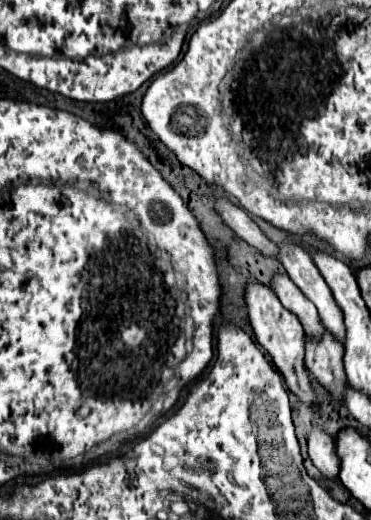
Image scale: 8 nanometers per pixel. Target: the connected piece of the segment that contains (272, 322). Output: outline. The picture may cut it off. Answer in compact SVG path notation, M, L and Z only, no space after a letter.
M250 280L246 284L246 306L248 306L248 316L250 316L250 326L254 330L254 336L258 344L272 356L272 362L284 376L286 386L302 402L314 402L316 396L314 396L314 390L310 386L310 380L304 368L304 330L298 318L294 318L294 314L290 314L290 310L286 310L278 302L276 294L258 280Z

